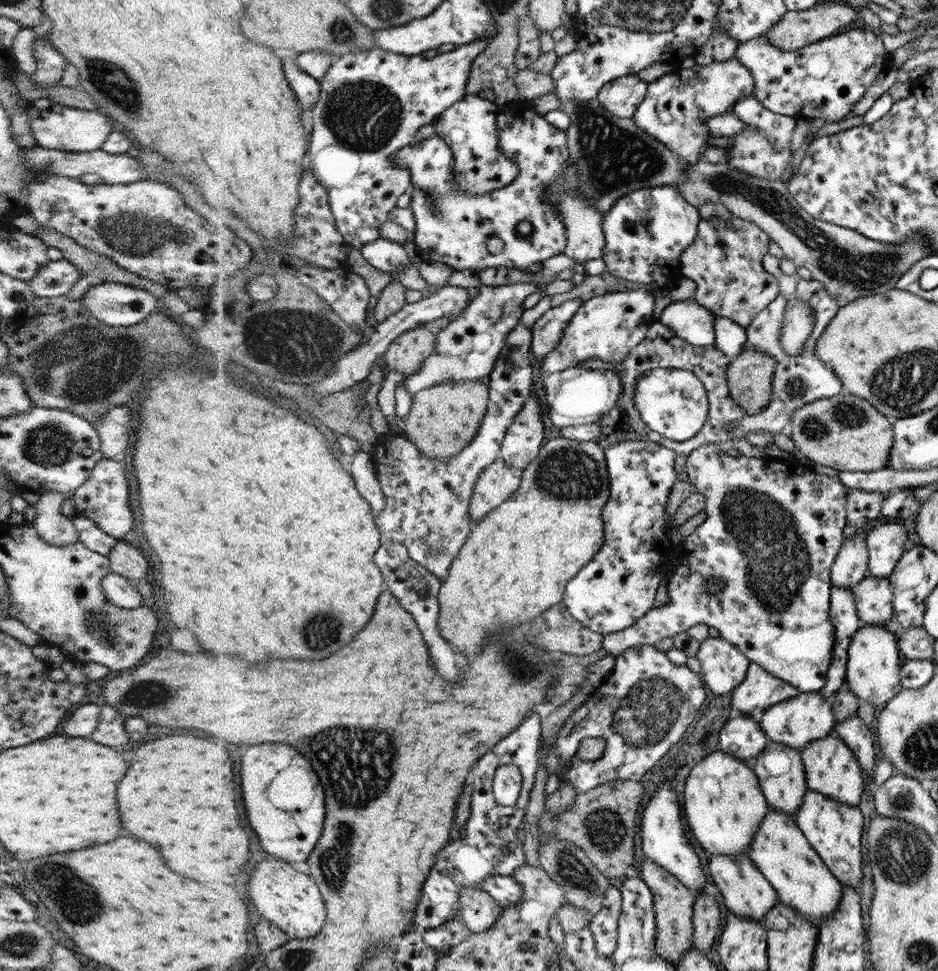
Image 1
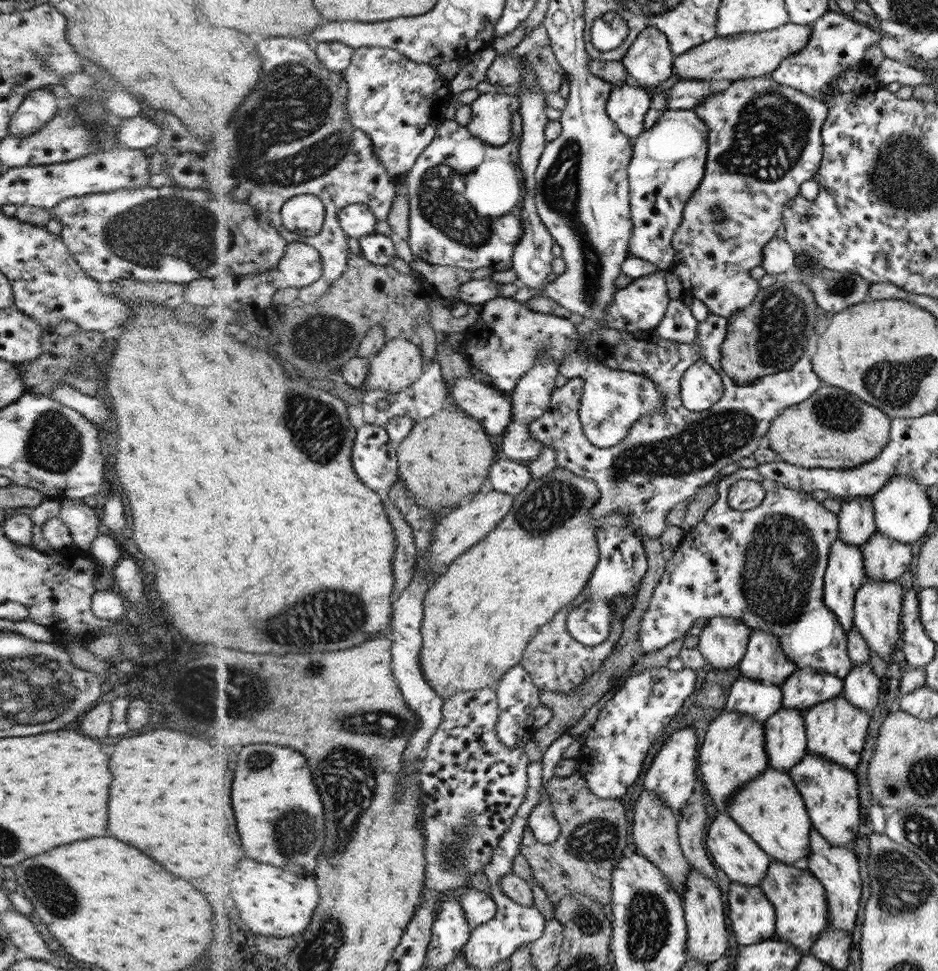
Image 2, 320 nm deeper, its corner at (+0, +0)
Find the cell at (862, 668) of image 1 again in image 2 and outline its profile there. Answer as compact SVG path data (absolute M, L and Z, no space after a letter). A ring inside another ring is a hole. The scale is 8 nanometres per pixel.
M867 580L863 586L856 591L854 600L853 626L865 638L870 652L882 656L886 662L900 640L900 612L902 609L902 598L905 595L905 588L896 581L875 581Z

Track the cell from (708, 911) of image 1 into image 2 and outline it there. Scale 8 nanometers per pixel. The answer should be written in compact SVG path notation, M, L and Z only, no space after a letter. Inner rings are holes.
M697 784L688 800L688 806L680 814L680 844L684 856L691 861L691 868L708 878L716 879L716 870L704 848L704 829L708 820L706 796L707 788Z

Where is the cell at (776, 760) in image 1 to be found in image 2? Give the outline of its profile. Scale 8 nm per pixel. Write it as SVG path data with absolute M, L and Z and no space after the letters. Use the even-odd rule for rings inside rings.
M782 706L768 720L765 720L763 727L766 729L766 751L770 761L769 766L776 770L790 772L792 767L802 762L808 752L804 712Z

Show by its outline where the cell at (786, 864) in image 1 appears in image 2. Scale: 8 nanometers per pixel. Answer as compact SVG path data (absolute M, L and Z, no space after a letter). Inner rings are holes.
M769 766L764 774L743 784L742 790L728 804L726 813L742 826L743 832L758 842L772 861L806 868L806 861L811 858L814 826L802 793L788 772Z

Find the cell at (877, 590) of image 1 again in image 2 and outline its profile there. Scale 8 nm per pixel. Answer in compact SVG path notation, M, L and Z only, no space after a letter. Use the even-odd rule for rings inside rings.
M875 532L861 547L867 570L867 580L896 581L907 577L907 569L912 562L912 547L909 544L889 539L885 534Z

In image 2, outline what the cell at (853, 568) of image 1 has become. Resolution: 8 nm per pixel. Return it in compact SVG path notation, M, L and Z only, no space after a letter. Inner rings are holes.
M872 496L849 498L841 506L839 539L860 548L877 530Z

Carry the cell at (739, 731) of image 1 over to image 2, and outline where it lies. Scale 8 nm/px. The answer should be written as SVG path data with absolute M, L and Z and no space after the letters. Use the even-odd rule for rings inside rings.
M740 676L732 683L722 710L750 715L764 724L783 706L782 699L780 685Z

